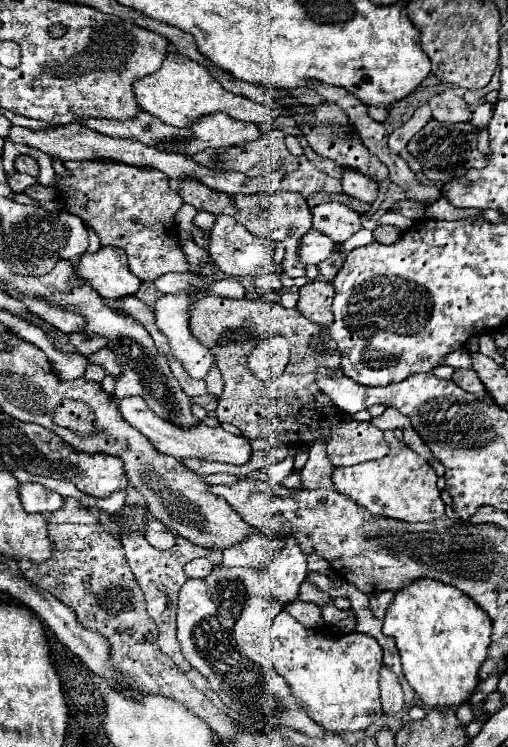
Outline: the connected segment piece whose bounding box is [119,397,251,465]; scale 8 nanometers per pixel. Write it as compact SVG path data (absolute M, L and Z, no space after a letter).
M129 397L129 399L119 401L119 411L129 425L139 429L153 443L153 447L157 451L163 451L177 459L187 459L187 457L201 459L203 457L203 459L223 461L223 463L231 463L231 465L245 465L251 459L247 439L227 433L221 425L219 427L199 425L199 427L191 427L191 429L181 429L177 425L169 425L169 421L153 415L153 411L147 407L147 403L141 397Z

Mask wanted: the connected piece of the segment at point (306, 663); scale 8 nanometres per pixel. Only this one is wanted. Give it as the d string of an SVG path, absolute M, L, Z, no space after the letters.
M281 611L267 629L267 643L269 659L289 685L297 705L327 731L361 731L383 715L377 685L383 651L373 637L357 631L333 635L327 629L307 629Z

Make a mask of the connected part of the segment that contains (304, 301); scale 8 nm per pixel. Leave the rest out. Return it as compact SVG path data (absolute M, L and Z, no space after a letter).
M311 281L305 283L299 289L299 301L297 309L311 319L313 323L321 327L329 327L333 323L333 313L331 313L331 301L333 301L335 289L327 281Z

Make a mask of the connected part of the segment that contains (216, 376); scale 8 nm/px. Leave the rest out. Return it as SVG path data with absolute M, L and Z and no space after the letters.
M215 365L211 367L209 375L205 377L205 383L207 383L207 391L211 395L215 395L215 397L221 395L221 391L223 391L223 377L221 377L221 373L219 373L219 369Z

